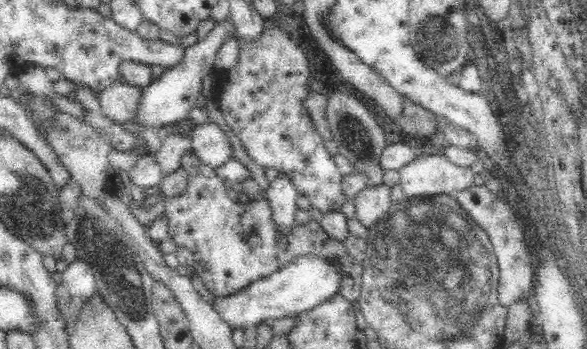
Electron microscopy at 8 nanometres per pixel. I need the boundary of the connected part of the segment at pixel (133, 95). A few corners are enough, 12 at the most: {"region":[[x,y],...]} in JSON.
{"region":[[116,81],[98,93],[107,117],[125,123],[141,88]]}

